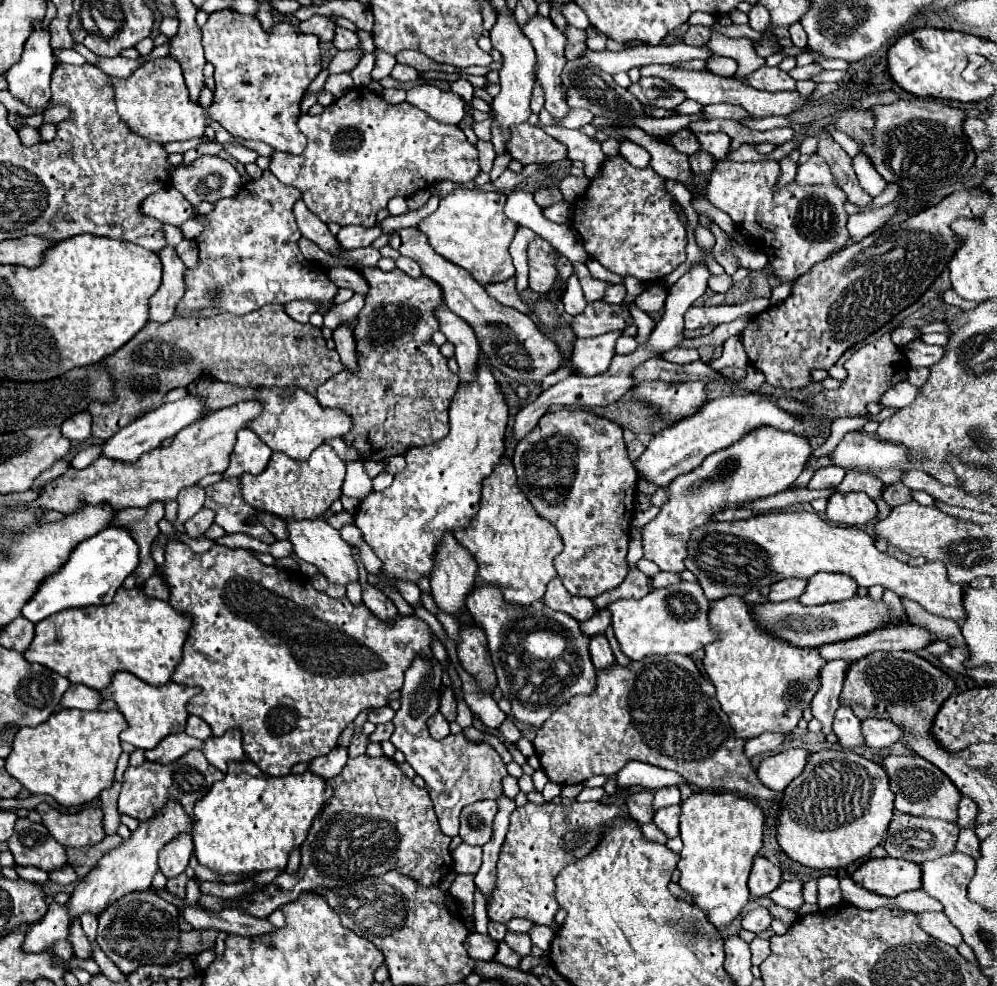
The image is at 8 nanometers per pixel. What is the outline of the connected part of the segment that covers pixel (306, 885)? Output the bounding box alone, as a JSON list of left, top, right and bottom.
[238,755,452,917]

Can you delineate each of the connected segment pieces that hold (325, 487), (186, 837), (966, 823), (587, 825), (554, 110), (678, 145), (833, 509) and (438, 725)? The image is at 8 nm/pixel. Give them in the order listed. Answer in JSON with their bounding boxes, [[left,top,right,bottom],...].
[[240,445,346,519],[158,833,194,879],[958,797,978,829],[488,803,622,931],[524,17,570,119],[664,129,700,155],[826,493,876,525],[428,711,450,739]]

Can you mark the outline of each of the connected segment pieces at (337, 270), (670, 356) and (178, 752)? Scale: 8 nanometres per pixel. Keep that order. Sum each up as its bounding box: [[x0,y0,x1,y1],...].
[[326,265,368,295],[662,348,699,364],[144,733,202,763]]

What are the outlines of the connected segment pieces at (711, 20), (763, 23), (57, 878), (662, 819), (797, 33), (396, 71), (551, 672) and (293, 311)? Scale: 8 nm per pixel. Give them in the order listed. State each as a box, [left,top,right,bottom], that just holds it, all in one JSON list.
[[688,11,716,26],[748,3,770,33],[48,865,76,885],[654,805,680,837],[790,23,806,47],[390,65,418,81],[466,585,596,727],[286,301,316,323]]

